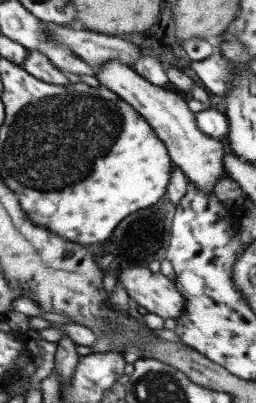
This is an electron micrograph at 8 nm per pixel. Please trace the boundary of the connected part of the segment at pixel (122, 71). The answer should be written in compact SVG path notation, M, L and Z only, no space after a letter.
M110 60L102 66L92 67L94 77L102 87L116 93L126 104L129 104L134 112L148 124L154 134L161 140L167 150L172 165L176 165L186 180L194 183L200 191L212 193L212 187L216 179L224 172L224 164L221 164L221 156L224 155L222 143L219 139L202 134L196 126L194 113L188 110L182 95L178 92L172 93L158 86L152 86L145 78L134 72L133 68L120 64L116 60Z

